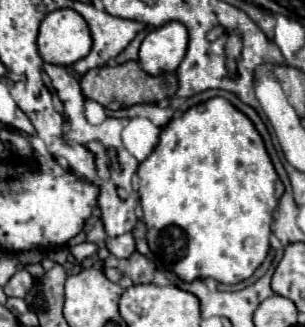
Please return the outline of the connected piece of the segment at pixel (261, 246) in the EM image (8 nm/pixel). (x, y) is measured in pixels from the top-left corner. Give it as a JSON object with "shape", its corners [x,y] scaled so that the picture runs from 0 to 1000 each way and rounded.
{"shape":[[[702,297],[623,327],[597,358],[564,364],[525,413],[525,437],[452,511],[452,596],[485,700],[485,755],[597,859],[708,853],[767,872],[813,853],[885,768],[892,645],[931,590],[931,566],[898,523],[866,431],[826,370],[754,309]]]}

